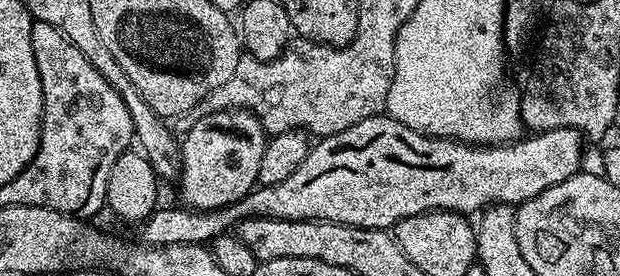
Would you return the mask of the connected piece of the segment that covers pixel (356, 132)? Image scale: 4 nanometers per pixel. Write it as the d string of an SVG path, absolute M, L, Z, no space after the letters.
M388 114L376 115L370 118L364 118L362 122L349 126L346 130L331 136L321 137L311 147L309 154L304 158L304 162L300 162L300 166L296 166L296 171L289 178L284 178L284 182L276 182L275 184L264 184L255 186L248 194L244 194L244 198L240 198L236 202L232 202L223 208L213 208L207 212L199 212L191 210L185 206L177 206L178 208L159 207L155 212L146 219L141 225L141 239L147 244L155 244L156 246L172 246L173 244L204 244L209 245L210 240L217 238L221 232L233 229L244 220L251 220L253 216L267 216L273 220L327 220L328 222L336 222L337 224L347 224L348 226L356 226L357 228L381 228L383 230L393 229L394 225L399 224L404 218L412 218L416 214L424 214L425 212L460 212L463 214L481 213L495 202L503 204L520 205L526 200L536 198L536 194L540 194L544 190L548 190L552 186L556 186L560 182L564 182L568 178L572 178L580 170L578 164L582 160L582 144L584 145L584 136L581 132L572 128L550 129L547 132L539 132L537 134L527 135L521 140L516 140L512 144L495 144L493 146L475 146L473 144L463 144L461 140L448 140L444 136L429 136L428 134L420 134L416 130L408 130L408 126L404 126L400 122L396 122Z

